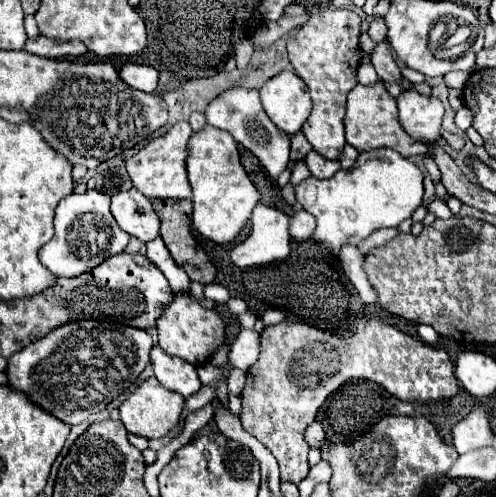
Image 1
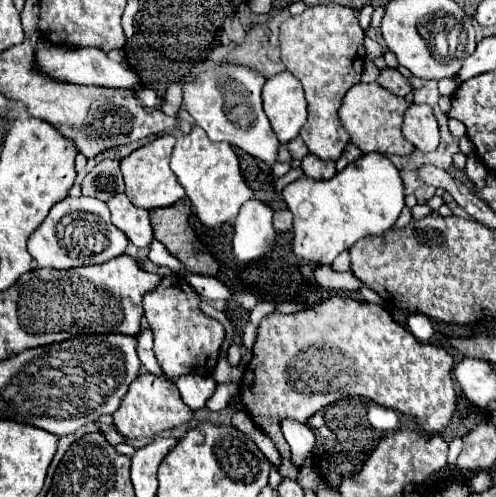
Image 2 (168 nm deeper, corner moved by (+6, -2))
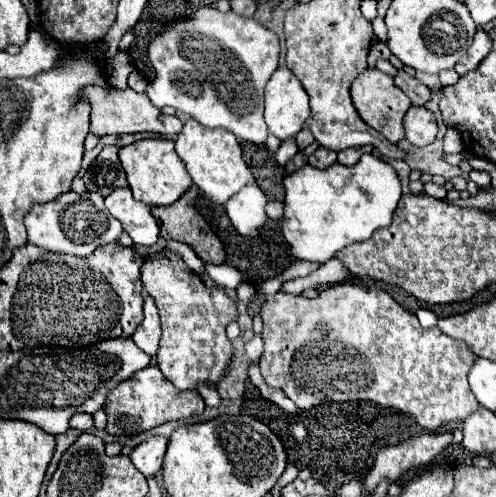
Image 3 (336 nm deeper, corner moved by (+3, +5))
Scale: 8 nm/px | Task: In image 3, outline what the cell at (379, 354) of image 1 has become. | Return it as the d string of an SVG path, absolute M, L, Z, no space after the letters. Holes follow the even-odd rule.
M353 284L331 286L317 298L279 292L263 304L261 318L265 324L265 352L259 362L261 374L269 386L281 388L287 396L291 396L299 410L311 410L327 400L367 400L385 408L413 414L423 428L437 430L445 422L465 420L479 406L467 382L467 372L475 364L477 356L469 352L469 346L463 340L445 336L437 326L427 330L421 328L417 316L401 308L389 292L379 288L365 290Z

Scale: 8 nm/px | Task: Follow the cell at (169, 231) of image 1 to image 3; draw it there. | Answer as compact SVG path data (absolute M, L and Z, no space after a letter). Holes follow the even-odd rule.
M197 192L183 194L173 206L153 206L151 214L161 228L165 240L177 240L189 244L197 256L207 264L223 264L225 250L221 240L213 234L205 218L193 206Z

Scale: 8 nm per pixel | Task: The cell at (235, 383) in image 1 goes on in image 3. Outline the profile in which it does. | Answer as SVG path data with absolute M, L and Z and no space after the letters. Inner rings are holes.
M155 436L155 438L149 438L147 442L139 444L137 448L133 448L129 458L141 474L151 478L161 470L165 450L167 450L167 440L163 436Z

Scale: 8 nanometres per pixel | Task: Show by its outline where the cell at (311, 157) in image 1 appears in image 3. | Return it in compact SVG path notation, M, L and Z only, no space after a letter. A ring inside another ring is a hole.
M321 146L309 156L309 164L315 166L315 168L329 168L335 162L337 162L337 152L321 148Z

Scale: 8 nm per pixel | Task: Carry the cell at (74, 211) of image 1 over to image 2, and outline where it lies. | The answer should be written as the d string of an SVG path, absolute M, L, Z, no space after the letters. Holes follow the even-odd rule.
M66 197L58 201L44 223L34 231L28 241L28 253L36 259L38 267L48 269L72 269L92 263L92 255L96 253L96 263L106 263L112 257L118 257L126 251L128 239L126 235L112 225L110 211L104 201L94 197Z

